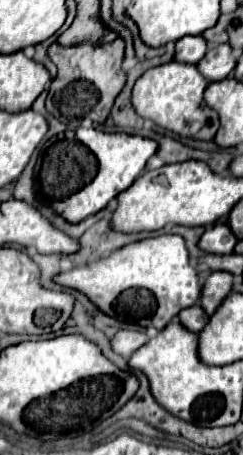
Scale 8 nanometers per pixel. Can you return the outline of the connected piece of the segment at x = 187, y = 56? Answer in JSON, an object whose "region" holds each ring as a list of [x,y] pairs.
{"region":[[[197,35],[197,37],[183,37],[183,39],[179,39],[175,43],[175,57],[173,59],[179,61],[179,63],[195,65],[197,61],[203,59],[205,51],[207,51],[207,43],[205,43],[205,39],[201,35]]]}

